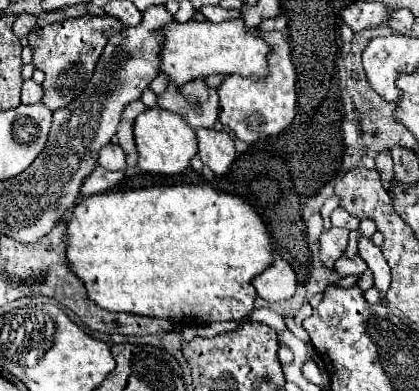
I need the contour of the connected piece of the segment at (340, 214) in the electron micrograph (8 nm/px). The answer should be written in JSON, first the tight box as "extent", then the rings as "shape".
{"extent":[331,208,359,230],"shape":[[[335,208],[331,212],[331,224],[333,226],[343,226],[343,228],[349,228],[349,230],[355,230],[359,226],[359,220],[355,216],[349,216],[343,208]]]}

